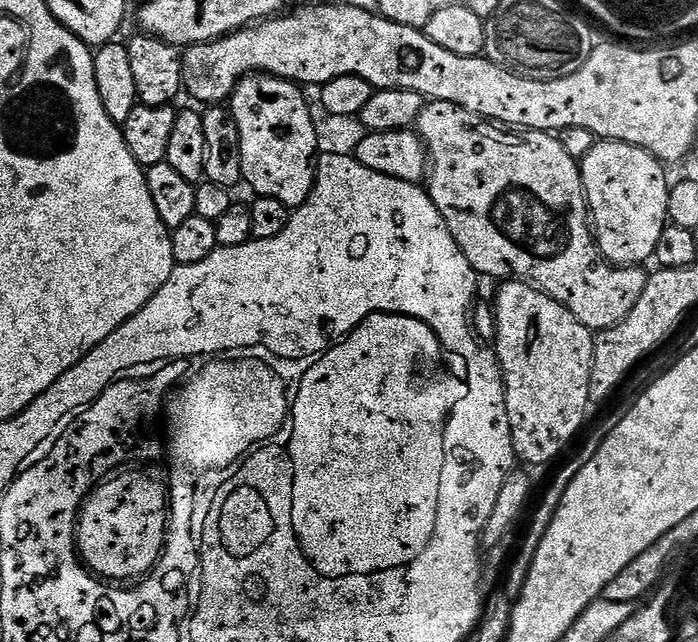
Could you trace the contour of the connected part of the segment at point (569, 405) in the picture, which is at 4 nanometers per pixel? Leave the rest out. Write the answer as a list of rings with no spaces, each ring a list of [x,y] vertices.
[[[509,278],[503,281],[499,287],[500,293],[496,296],[496,344],[494,343],[494,351],[496,361],[500,363],[500,373],[504,376],[504,397],[506,398],[506,414],[510,418],[512,445],[521,461],[525,460],[528,464],[548,464],[579,434],[580,427],[583,426],[584,419],[588,416],[588,404],[590,405],[592,400],[590,378],[594,366],[596,336],[593,329],[586,327],[582,322],[578,322],[578,318],[574,318],[574,314],[570,314],[570,310],[566,310],[566,306],[562,306],[553,296],[546,295],[531,283]]]

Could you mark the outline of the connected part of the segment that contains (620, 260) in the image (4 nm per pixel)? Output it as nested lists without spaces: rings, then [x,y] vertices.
[[[600,140],[579,166],[600,255],[613,266],[644,266],[655,257],[658,238],[669,223],[670,179],[664,173],[665,165],[638,146]]]

